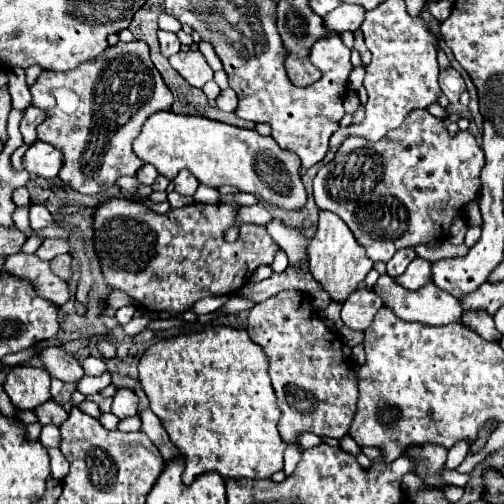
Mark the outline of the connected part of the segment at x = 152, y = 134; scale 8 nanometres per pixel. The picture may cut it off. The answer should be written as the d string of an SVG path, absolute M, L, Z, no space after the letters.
M157 112L143 124L133 150L145 164L153 164L157 172L169 180L173 180L179 170L187 168L205 186L235 186L239 192L249 192L257 196L259 202L287 212L307 204L297 154L281 150L271 136L261 136L257 130L235 128L201 116Z

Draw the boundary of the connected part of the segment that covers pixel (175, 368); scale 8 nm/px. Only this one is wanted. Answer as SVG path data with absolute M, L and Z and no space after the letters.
M215 326L197 334L159 340L145 350L139 362L139 382L149 398L151 410L161 418L173 444L185 456L185 484L191 484L195 476L211 470L217 470L227 480L271 478L283 468L285 444L277 432L281 412L271 388L267 366L265 352L249 338L249 334L231 326Z

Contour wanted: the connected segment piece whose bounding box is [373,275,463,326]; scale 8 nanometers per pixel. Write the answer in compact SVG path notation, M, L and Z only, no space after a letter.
M381 275L373 286L373 290L375 290L375 294L381 296L385 306L389 306L401 320L407 320L407 322L421 322L425 326L445 326L445 324L457 322L463 312L459 298L451 296L449 292L439 290L435 284L425 284L421 290L409 292L409 290L401 288L389 275Z

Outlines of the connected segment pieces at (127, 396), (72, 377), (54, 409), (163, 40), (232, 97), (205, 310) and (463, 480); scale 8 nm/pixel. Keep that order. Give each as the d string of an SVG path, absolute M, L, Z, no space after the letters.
M121 388L117 390L117 394L113 396L113 406L111 406L111 412L117 416L117 418L129 418L129 416L135 416L139 412L139 398L133 390L127 390L127 388Z
M43 348L41 350L43 364L53 378L63 382L79 382L83 378L83 366L77 362L75 356L67 354L61 348Z
M47 400L45 404L37 406L37 408L35 408L35 414L37 414L37 418L39 418L39 422L41 422L43 426L45 426L45 424L55 424L55 426L59 426L59 424L67 418L67 412L63 410L63 406L57 404L55 400Z
M159 30L159 44L161 44L161 52L163 56L171 56L171 54L177 54L181 50L181 42L177 38L177 34L173 32L163 32Z
M231 88L221 90L221 94L217 96L217 108L225 110L225 112L235 112L237 102L239 102L239 98L237 98L235 90L231 90Z
M211 296L211 298L203 298L203 300L195 302L191 310L193 310L197 316L201 316L201 314L211 314L211 312L215 312L217 308L221 308L225 302L227 302L227 296L219 296L219 298Z
M445 468L441 471L440 476L448 484L460 487L465 487L470 478L469 474L461 474L455 470L450 471Z

